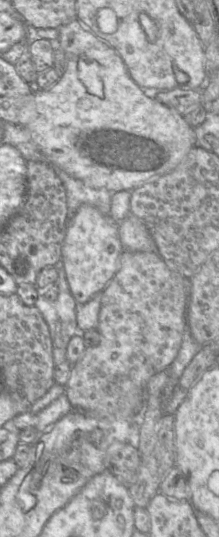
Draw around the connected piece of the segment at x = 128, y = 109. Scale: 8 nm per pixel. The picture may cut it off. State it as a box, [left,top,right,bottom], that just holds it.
[25,18,196,193]

